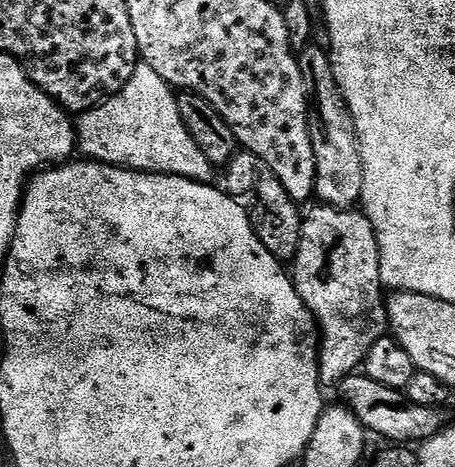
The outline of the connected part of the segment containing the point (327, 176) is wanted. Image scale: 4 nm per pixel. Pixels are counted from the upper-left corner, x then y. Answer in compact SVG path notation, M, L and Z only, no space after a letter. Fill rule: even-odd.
M325 46L305 47L298 55L298 64L310 100L310 136L312 153L316 153L314 194L317 202L328 207L353 208L362 201L364 165L350 110L344 101L340 85L336 85L336 73L332 73L330 52Z

